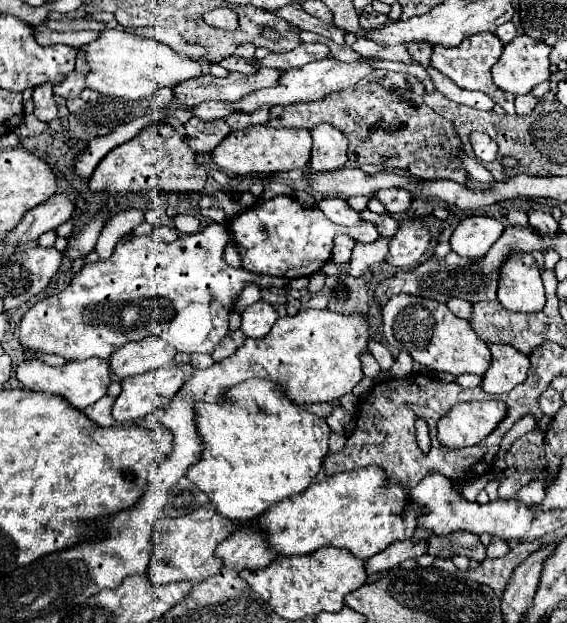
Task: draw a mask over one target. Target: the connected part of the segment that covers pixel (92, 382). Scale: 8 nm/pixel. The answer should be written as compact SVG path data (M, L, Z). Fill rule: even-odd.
M89 358L89 360L69 360L63 366L47 366L41 360L25 360L17 366L17 378L21 380L21 384L29 390L35 392L47 392L47 394L59 394L61 398L65 398L71 406L75 406L77 410L85 410L87 406L95 404L99 398L103 398L107 394L107 386L111 384L111 376L109 376L109 360L103 358Z

